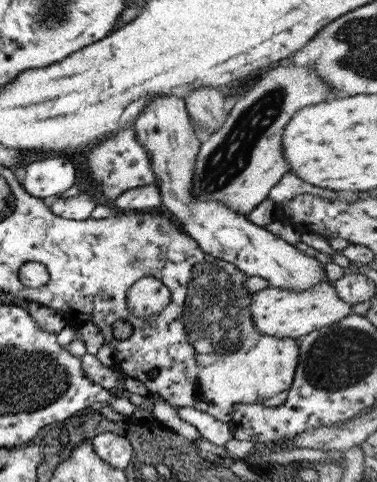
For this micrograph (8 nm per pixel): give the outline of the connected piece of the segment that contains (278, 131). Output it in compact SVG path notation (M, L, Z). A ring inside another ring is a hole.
M286 62L275 65L274 69L268 69L267 71L262 71L257 74L257 77L254 77L254 83L250 84L247 87L247 91L244 97L240 97L237 103L233 106L232 109L229 109L228 117L226 118L225 124L222 126L222 129L216 131L212 135L207 135L202 138L200 151L196 156L196 165L195 172L193 175L193 184L192 184L192 193L200 199L203 200L216 200L220 203L223 203L225 206L236 210L238 213L248 215L259 203L262 203L264 199L269 197L269 191L289 172L290 166L289 161L283 156L283 143L282 135L283 129L290 123L290 120L293 118L293 115L300 111L302 107L308 107L314 103L322 103L328 99L333 99L337 96L333 91L333 87L330 84L327 84L320 74L317 74L316 70L313 70L310 66L297 66L296 64L288 64Z

